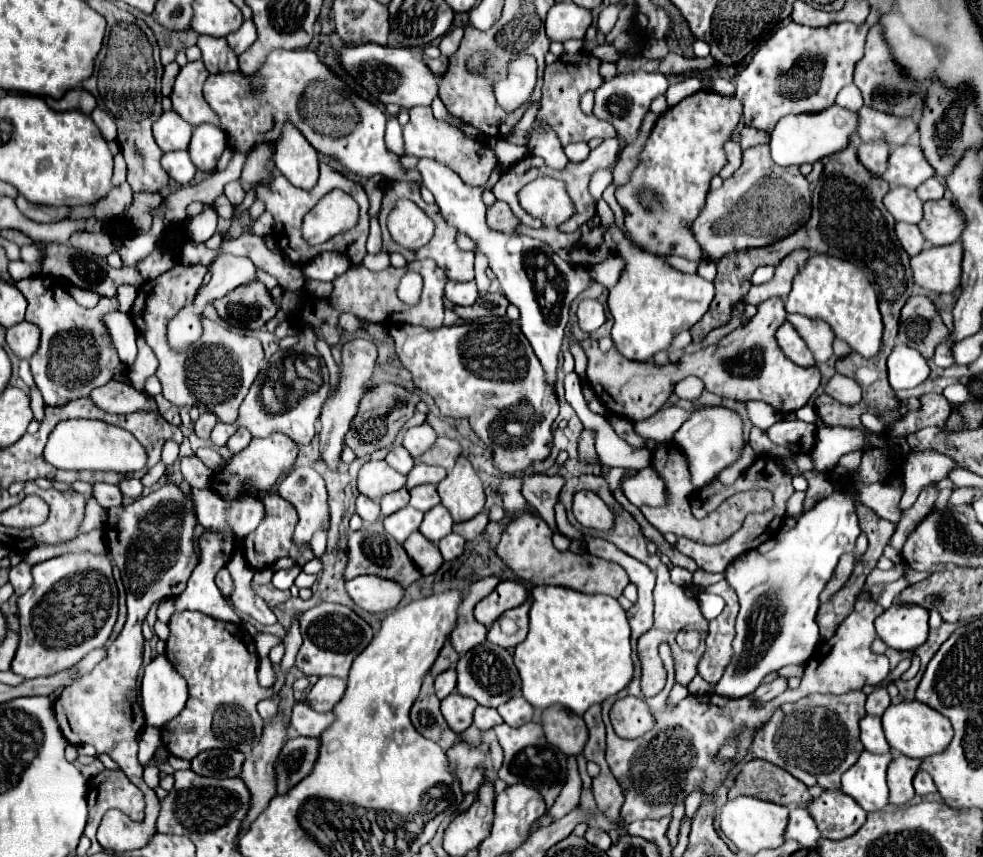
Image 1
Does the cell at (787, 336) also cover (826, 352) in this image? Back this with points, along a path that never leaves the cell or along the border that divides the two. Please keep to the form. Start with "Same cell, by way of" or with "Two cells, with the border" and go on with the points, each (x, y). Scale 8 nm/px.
Two cells, with the border (787, 321), (794, 326), (802, 340), (806, 342), (808, 348), (812, 351), (815, 363)

